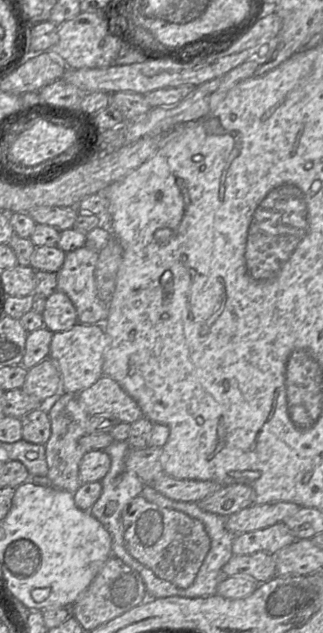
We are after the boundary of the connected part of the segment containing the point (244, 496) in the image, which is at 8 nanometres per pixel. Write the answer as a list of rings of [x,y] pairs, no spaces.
[[[235,483],[222,488],[197,502],[207,512],[229,516],[254,503],[253,489],[243,483]]]

